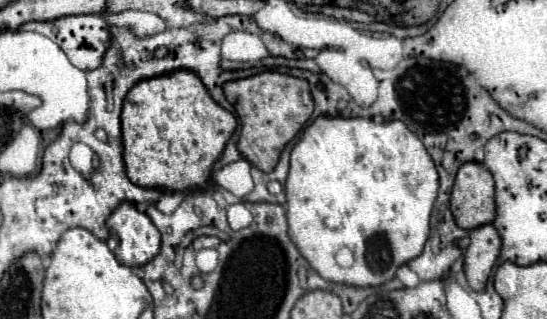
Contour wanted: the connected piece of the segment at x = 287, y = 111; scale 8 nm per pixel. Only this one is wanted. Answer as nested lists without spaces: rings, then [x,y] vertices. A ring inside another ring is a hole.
[[[264,71],[246,79],[228,81],[222,89],[240,117],[242,131],[238,139],[238,149],[242,157],[256,165],[260,171],[272,171],[284,145],[298,135],[302,125],[310,119],[314,111],[310,83],[292,75]]]

